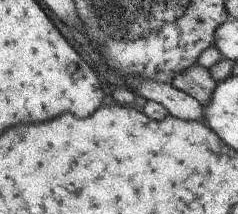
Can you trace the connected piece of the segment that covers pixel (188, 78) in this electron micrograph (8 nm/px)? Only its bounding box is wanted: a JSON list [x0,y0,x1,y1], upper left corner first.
[171,63,217,105]

